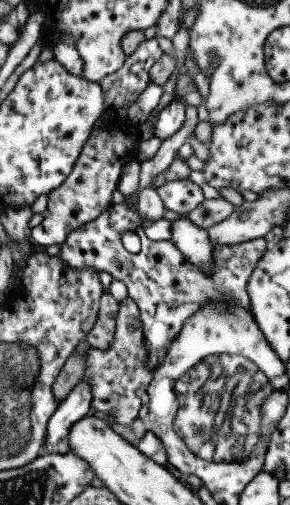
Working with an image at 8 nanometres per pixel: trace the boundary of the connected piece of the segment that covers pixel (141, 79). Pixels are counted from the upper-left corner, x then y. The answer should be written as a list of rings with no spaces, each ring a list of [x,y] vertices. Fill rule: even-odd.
[[[156,38],[145,39],[140,43],[138,48],[126,58],[122,67],[111,73],[109,76],[102,78],[98,83],[101,86],[104,95],[104,111],[101,114],[102,126],[92,131],[88,141],[84,144],[80,155],[77,157],[73,170],[64,180],[60,187],[51,190],[48,196],[47,208],[45,210],[42,222],[33,227],[30,231],[30,237],[40,245],[61,245],[66,241],[66,237],[78,229],[80,226],[86,225],[90,221],[94,221],[103,211],[109,208],[112,201],[112,193],[117,189],[120,175],[122,175],[122,167],[128,161],[138,161],[138,153],[140,153],[140,124],[131,124],[128,120],[128,107],[134,103],[142,92],[153,83],[150,80],[150,67],[162,57],[162,49],[158,46]]]

